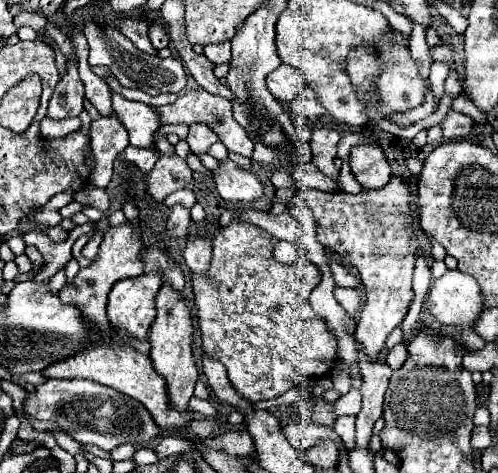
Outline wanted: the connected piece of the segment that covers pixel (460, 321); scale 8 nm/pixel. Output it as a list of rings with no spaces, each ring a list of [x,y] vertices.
[[[448,269],[432,283],[426,305],[440,323],[468,327],[482,313],[480,287],[472,275]]]

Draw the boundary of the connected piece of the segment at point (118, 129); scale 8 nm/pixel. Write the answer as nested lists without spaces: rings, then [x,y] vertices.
[[[100,117],[90,125],[90,147],[96,157],[92,183],[106,187],[112,179],[112,163],[116,155],[129,145],[128,132],[118,117]]]

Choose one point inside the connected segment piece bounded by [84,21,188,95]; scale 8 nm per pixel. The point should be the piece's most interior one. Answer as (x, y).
(131, 67)

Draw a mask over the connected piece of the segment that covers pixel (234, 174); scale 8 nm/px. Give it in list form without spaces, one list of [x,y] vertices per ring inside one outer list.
[[[224,159],[222,165],[214,171],[216,189],[226,201],[256,201],[264,195],[264,185],[256,179],[252,171],[242,171],[234,161]]]

